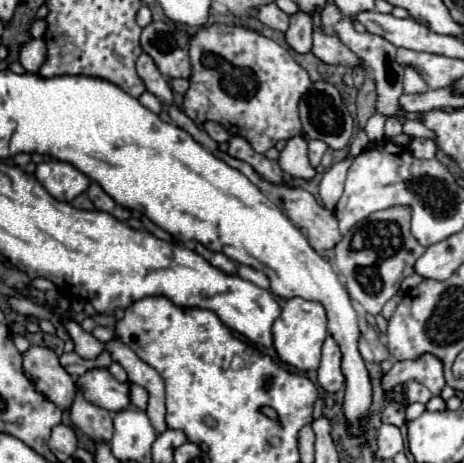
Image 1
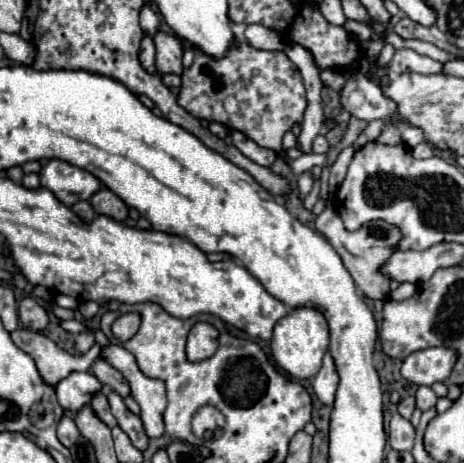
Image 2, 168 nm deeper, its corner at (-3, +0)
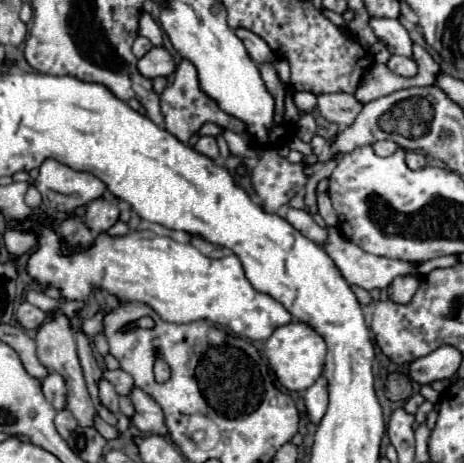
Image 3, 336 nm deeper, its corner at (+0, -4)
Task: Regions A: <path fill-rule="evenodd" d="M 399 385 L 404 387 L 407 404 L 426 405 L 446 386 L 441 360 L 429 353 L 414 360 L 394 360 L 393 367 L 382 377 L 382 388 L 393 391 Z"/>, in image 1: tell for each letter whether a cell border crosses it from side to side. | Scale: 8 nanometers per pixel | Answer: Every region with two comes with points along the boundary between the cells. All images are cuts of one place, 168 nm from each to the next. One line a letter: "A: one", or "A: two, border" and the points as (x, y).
A: two, border (403, 386), (411, 380), (417, 380), (433, 396)

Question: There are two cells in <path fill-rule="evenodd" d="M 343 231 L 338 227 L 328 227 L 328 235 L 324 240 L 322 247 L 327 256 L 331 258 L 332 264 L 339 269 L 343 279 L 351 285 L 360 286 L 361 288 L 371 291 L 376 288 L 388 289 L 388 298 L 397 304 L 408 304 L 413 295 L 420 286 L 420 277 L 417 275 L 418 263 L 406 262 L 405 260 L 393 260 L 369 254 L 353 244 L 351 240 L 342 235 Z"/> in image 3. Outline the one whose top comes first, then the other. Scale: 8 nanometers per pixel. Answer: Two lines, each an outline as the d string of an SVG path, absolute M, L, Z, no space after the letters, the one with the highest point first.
M328 227L328 235L322 247L327 256L331 258L332 264L335 264L336 268L339 269L340 275L343 276L343 279L350 286L360 286L368 291L376 288L388 289L388 286L391 285L391 282L393 282L396 276L404 276L404 274L418 276L416 270L418 263L406 262L405 260L393 260L392 258L369 254L361 250L359 246L353 244L348 238L345 238L342 233L343 231L338 227Z
M404 274L404 276L396 276L388 286L388 298L397 304L408 304L413 295L420 286L420 277L414 274Z

